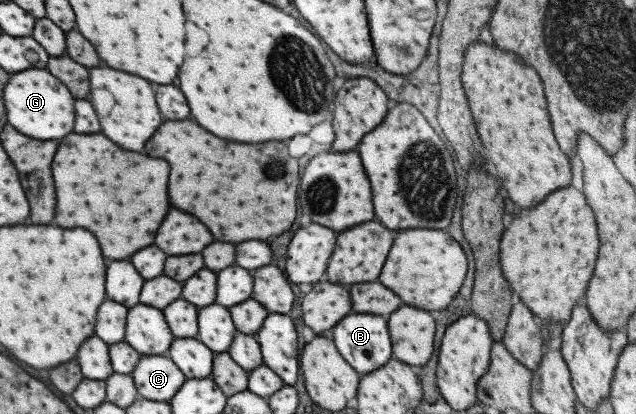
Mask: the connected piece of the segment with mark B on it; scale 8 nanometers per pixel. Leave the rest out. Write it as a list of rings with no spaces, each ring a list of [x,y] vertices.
[[[355,313],[355,315],[345,315],[333,329],[331,337],[335,349],[339,355],[351,365],[357,373],[369,373],[377,367],[381,367],[389,357],[391,357],[391,343],[385,327],[385,319],[379,315],[365,315],[365,313]]]

